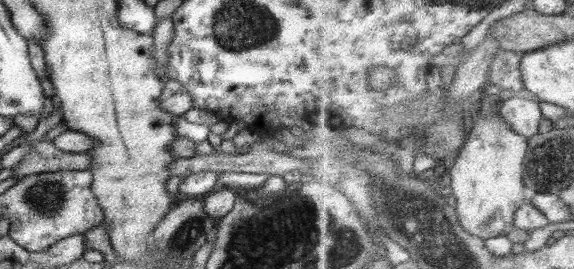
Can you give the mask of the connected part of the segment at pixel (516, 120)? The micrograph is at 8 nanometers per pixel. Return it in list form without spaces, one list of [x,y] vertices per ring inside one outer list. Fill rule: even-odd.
[[[520,94],[502,101],[501,112],[518,133],[530,139],[540,133],[540,125],[545,118],[540,102]]]

